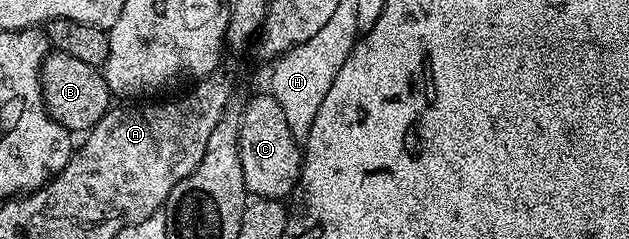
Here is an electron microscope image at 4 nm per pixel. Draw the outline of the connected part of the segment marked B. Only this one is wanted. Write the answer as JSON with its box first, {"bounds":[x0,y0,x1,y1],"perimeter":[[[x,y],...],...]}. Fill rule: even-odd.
{"bounds":[40,50,110,134],"perimeter":[[[55,50],[49,51],[40,64],[40,94],[48,117],[61,124],[70,134],[91,132],[110,107],[110,93],[103,71],[86,66],[86,62],[78,58],[70,58],[70,54]]]}

